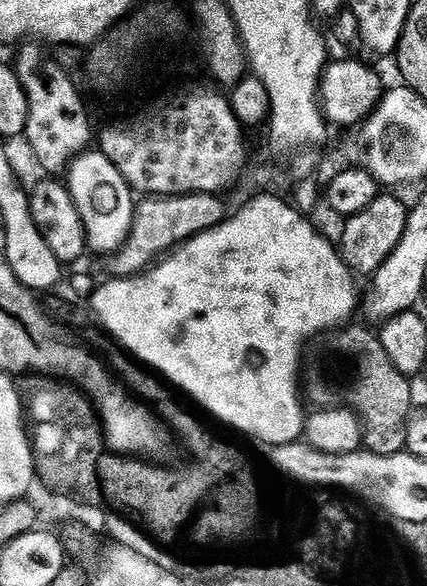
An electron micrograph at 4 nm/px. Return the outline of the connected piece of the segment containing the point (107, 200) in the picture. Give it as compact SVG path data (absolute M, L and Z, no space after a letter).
M86 151L73 160L67 170L67 188L70 197L81 216L82 227L85 229L85 244L88 252L112 255L123 247L127 235L133 226L133 210L135 194L129 184L119 175L119 171L99 151Z

